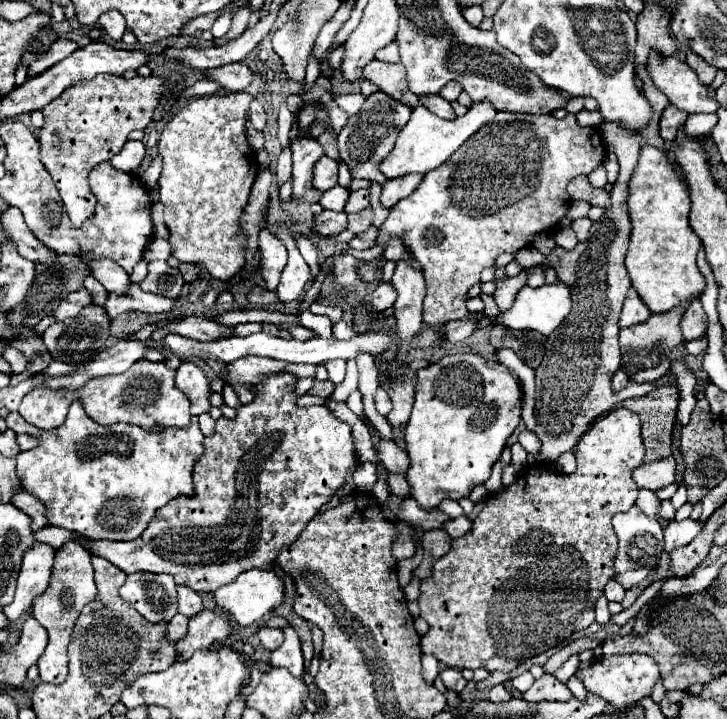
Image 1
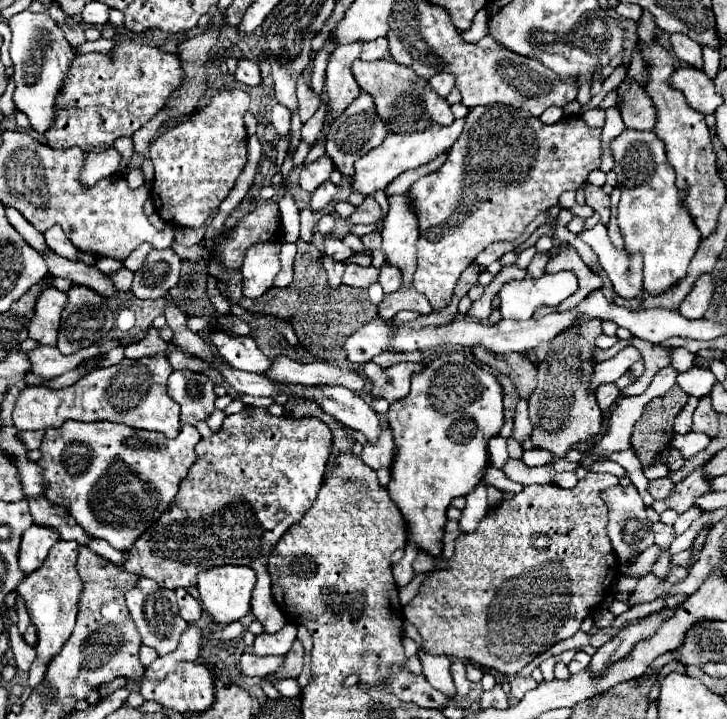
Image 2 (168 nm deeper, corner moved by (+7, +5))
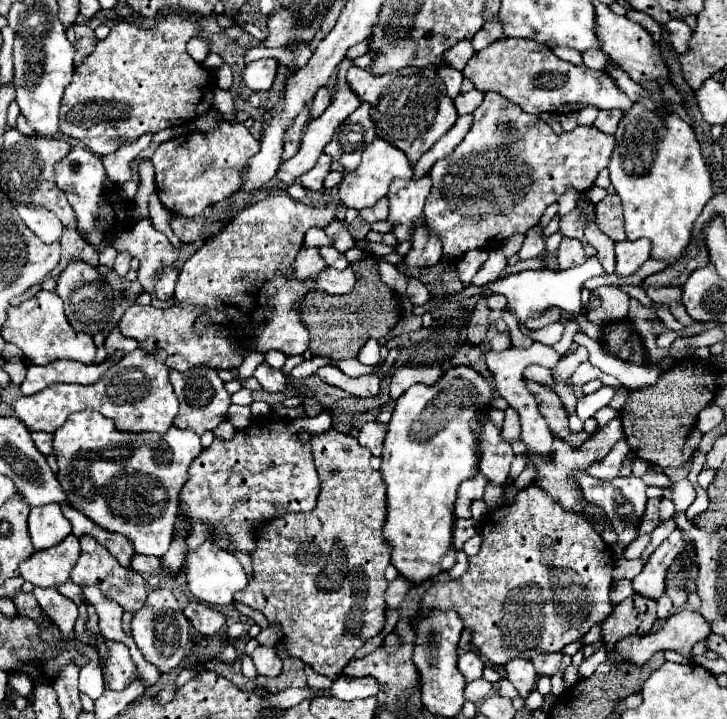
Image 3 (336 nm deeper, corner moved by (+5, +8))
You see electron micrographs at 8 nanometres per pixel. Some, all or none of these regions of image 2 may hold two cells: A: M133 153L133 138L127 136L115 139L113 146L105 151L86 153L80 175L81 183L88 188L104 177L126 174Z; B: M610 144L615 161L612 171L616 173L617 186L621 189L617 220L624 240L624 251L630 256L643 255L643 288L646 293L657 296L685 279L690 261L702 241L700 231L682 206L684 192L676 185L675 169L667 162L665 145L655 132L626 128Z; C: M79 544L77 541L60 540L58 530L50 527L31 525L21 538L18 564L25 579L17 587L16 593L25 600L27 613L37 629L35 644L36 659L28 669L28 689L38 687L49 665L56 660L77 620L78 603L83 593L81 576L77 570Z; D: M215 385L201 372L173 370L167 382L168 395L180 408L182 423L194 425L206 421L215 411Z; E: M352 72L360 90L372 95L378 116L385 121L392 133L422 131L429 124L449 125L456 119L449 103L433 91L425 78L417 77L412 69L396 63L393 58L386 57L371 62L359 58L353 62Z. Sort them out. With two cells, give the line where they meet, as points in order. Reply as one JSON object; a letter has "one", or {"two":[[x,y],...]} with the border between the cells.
{"A":{"two":[[113,146],[121,153],[122,165],[120,173]]},"B":"one","C":{"two":[[59,539],[49,549],[42,563],[33,572],[25,576]]},"D":"one","E":"one"}

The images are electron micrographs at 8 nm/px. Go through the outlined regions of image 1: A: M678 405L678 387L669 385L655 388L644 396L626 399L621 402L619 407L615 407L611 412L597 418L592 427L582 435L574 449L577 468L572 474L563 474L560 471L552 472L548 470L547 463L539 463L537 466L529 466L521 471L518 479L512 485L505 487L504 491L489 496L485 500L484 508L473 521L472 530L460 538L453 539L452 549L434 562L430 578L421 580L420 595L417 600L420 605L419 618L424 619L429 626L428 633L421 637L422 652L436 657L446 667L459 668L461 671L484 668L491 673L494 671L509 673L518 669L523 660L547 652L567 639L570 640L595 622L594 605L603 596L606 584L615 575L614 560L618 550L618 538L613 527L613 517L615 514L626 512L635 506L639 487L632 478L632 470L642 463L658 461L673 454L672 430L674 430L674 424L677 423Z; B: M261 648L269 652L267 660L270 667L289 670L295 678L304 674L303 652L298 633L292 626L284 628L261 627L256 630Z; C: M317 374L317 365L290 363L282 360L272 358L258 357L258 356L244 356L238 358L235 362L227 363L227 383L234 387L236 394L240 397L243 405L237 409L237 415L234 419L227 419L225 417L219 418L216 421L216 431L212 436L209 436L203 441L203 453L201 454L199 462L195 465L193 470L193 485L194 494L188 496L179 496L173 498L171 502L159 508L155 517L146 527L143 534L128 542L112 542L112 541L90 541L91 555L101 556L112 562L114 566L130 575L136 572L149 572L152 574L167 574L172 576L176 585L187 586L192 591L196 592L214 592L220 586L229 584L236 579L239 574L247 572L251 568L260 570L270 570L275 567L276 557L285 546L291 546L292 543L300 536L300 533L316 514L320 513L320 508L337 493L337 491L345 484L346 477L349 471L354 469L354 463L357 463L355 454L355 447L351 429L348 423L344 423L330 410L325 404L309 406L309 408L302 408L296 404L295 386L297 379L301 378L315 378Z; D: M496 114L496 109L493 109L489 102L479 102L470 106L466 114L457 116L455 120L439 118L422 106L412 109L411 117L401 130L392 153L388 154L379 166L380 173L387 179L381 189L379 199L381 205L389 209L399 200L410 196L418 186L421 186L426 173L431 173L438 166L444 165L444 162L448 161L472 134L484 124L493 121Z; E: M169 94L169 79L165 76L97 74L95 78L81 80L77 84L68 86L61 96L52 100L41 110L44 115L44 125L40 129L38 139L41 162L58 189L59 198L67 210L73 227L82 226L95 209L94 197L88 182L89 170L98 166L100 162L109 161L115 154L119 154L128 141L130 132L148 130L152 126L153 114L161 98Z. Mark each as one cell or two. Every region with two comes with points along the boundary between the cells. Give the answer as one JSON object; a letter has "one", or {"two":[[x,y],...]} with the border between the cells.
{"A":{"two":[[621,405],[633,410],[640,420],[640,437],[644,448],[643,462]]},"B":{"two":[[281,628],[284,639],[269,653]]},"C":{"two":[[297,378],[287,372],[272,374],[256,387],[252,400],[243,405]]},"D":{"two":[[424,175],[419,172],[412,172],[403,176],[393,177],[387,181]]},"E":"one"}

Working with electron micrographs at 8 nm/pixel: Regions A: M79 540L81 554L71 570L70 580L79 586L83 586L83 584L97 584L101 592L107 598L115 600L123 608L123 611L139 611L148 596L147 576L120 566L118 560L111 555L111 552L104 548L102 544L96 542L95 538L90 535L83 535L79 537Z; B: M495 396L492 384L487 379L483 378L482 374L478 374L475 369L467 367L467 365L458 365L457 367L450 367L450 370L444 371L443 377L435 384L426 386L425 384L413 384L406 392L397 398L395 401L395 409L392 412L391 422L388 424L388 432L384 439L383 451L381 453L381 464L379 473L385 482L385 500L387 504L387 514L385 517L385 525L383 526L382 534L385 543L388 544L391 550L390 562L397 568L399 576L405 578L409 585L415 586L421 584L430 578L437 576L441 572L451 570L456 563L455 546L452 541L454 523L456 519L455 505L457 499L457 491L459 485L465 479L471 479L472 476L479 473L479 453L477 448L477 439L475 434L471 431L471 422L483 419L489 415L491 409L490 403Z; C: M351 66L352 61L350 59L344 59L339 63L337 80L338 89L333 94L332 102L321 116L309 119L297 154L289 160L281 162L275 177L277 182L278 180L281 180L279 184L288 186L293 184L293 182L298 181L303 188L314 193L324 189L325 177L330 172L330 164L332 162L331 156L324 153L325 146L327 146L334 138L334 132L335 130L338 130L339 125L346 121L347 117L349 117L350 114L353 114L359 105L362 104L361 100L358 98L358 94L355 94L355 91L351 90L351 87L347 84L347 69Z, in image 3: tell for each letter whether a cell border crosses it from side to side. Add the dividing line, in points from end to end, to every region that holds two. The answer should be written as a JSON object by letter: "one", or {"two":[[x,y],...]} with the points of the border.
{"A":"one","B":"one","C":{"two":[[323,152],[311,167],[298,180]]}}

